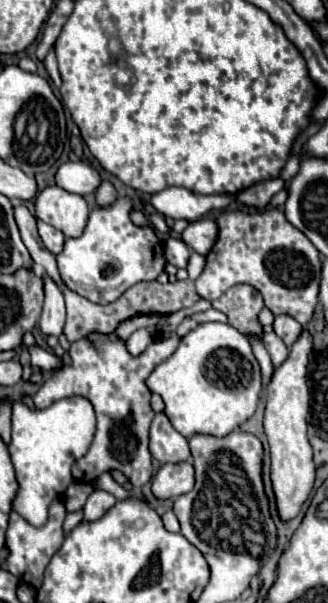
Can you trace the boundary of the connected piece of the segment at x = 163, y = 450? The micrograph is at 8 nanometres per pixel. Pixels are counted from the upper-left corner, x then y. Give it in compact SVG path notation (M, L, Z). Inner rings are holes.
M157 413L151 423L151 455L161 463L191 461L189 441L175 431L165 413Z

